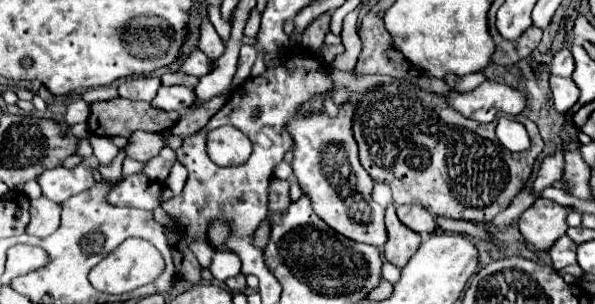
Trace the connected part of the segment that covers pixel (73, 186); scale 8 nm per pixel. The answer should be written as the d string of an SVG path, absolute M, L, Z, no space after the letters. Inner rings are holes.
M95 155L85 157L77 167L67 169L63 165L57 165L53 169L45 169L37 181L43 189L43 195L55 203L63 203L69 197L89 191L95 185L93 171L97 169L95 165Z

